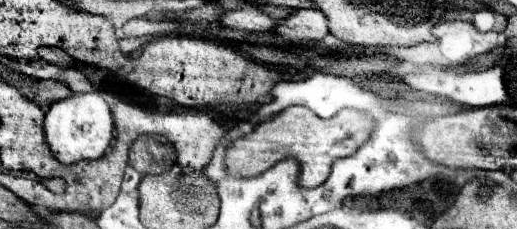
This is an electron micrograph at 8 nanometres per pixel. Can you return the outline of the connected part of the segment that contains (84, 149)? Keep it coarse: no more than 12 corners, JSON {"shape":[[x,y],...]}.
{"shape":[[96,91],[56,101],[44,119],[60,163],[100,159],[114,137]]}

